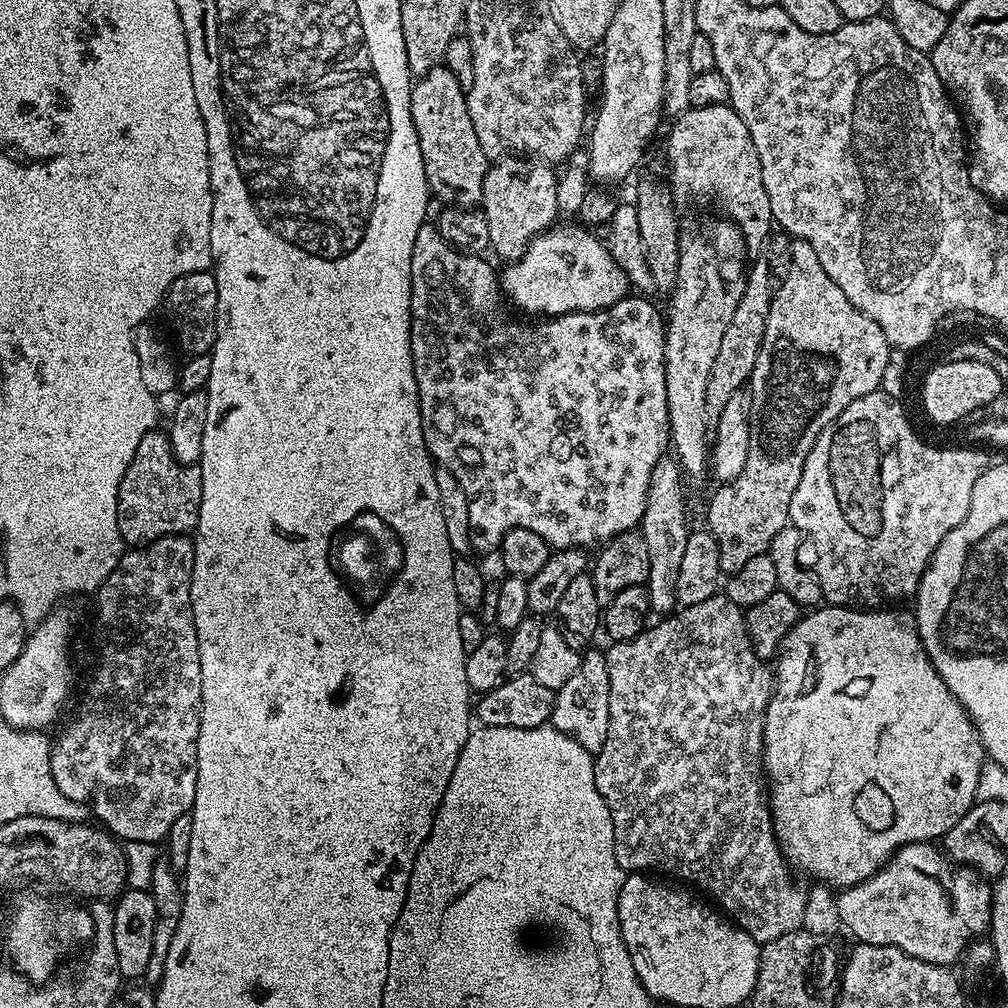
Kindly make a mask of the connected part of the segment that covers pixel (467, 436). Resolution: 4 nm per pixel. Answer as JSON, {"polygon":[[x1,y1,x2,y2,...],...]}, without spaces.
{"polygon":[[425,222,418,230,417,236,414,238,414,254,410,258,410,282,412,283,412,293,410,294,410,314,412,315,412,337,410,338,410,350,412,351,412,365,414,366,414,378,418,382,418,398,420,399,420,417,422,418,422,426,424,427,424,445,428,448,429,453,437,465,446,470,450,470,450,474,454,474,454,478,458,478,458,486,462,486,462,490,466,490,466,502,470,506,470,542,473,549,478,553,492,552,495,553,499,549,502,538,510,530,521,528,522,530,534,530,534,534,538,534,538,538,545,540,552,550,563,550,566,548,579,548,581,550,596,550,601,546,613,540,616,536,622,535,623,532,631,532,639,525,641,518,644,517,646,510,646,498,648,497,648,487,652,481,654,474,654,466,658,466,658,462,669,451,670,433,668,430,668,399,666,398,666,366,664,365,664,333,666,331,665,321,656,313,656,308,648,300,632,300,633,298,625,298,619,300,617,304,611,304,608,308,603,308,601,312,571,312,565,316,553,316,543,319,541,322,532,322,536,324,520,324,516,328,516,337,513,338,512,344,504,344,501,348,488,349,480,346,480,341,484,336,474,329,468,329,464,324,452,324,452,320,488,320,500,308,500,300,502,301,502,289,498,279,497,269,492,269,490,265,484,261,483,255,470,256,467,252,459,252,451,244,447,244,442,238,439,227,435,223]]}

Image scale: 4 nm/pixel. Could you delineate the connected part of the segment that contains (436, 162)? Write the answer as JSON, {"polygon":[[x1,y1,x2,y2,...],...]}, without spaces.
{"polygon":[[445,66,431,68,412,85,410,114,422,150,428,187,433,197,441,196,452,206,476,206,483,198,483,178,490,157,482,150,470,118,466,91]]}

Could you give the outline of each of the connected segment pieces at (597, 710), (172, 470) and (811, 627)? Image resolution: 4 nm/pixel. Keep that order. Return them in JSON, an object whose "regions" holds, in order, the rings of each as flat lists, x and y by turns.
{"regions":[[[584,652,578,670,561,688,555,689,551,727,578,742,586,751,600,752,610,730,610,674,608,657,601,652]],[[163,431,147,432,134,450,134,458,126,470,118,490,118,530,125,545,143,546,160,536,178,536,193,531,200,517,202,506,202,478,200,470,194,464,180,464,172,452,167,435]],[[820,606,801,615,793,628,788,629,774,660,772,697,764,711,764,750,762,772,770,789,772,825,776,841,784,851,784,859,797,873,805,872,835,890,861,884,880,871,891,860,897,848,908,844,939,841,977,803,975,790,979,774,986,763,984,744,976,733,968,712,950,694,948,684,942,682,938,670,930,662,916,629,916,617,911,611,849,610,835,606]]]}

